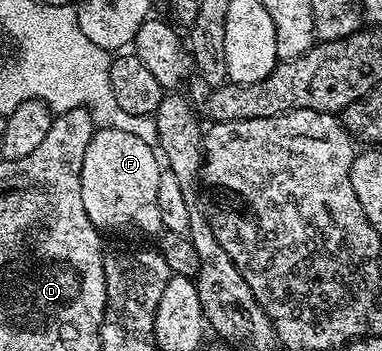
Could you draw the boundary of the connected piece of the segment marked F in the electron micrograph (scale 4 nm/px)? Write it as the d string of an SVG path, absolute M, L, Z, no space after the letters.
M99 127L84 152L81 196L89 219L99 230L134 230L157 235L163 231L156 195L162 164L155 147L123 129Z

